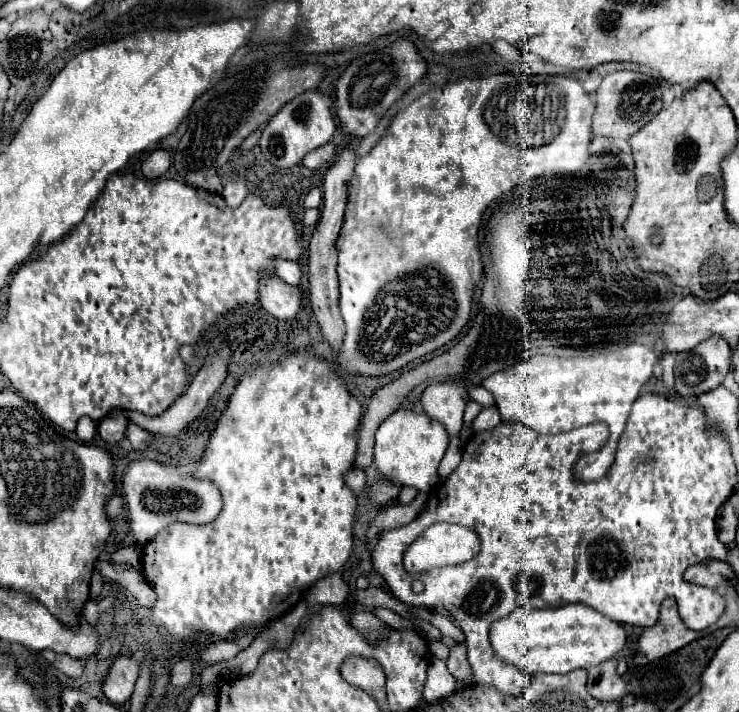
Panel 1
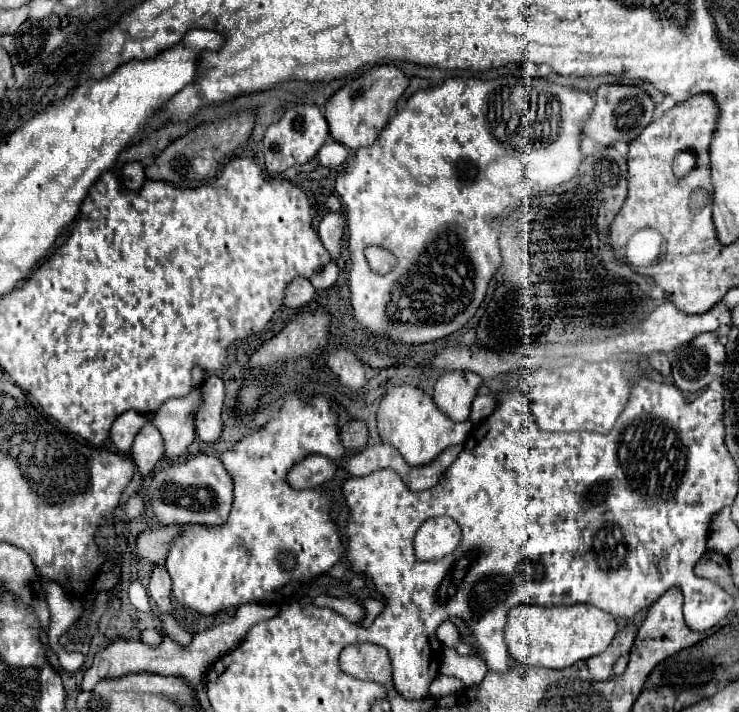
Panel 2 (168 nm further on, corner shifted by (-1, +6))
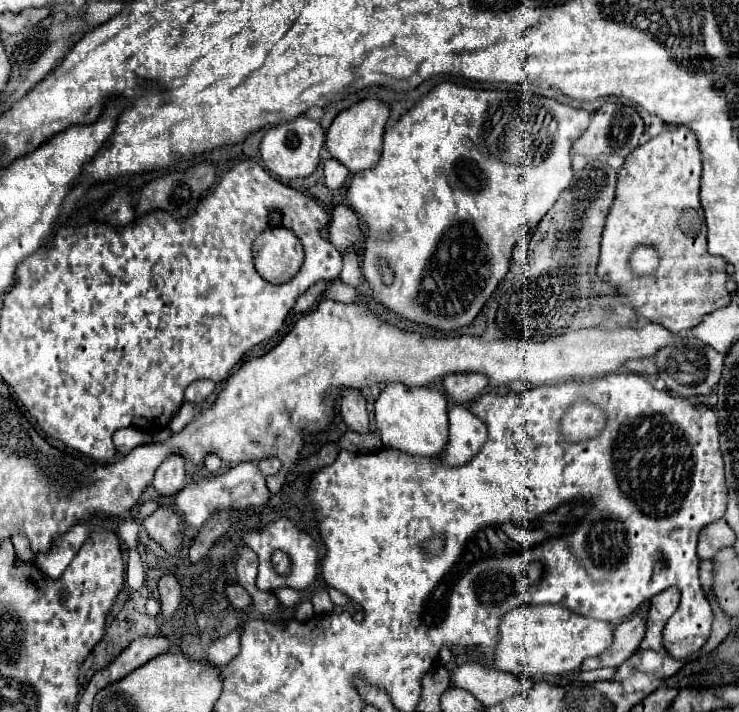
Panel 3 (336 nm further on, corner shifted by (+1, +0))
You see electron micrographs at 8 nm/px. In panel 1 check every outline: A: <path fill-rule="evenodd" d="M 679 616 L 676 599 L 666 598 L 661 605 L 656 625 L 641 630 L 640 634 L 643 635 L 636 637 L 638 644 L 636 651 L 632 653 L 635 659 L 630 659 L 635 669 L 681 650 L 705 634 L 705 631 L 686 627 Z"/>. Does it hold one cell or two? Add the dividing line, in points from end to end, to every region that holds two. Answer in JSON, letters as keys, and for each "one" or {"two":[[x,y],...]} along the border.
{"A":"one"}

